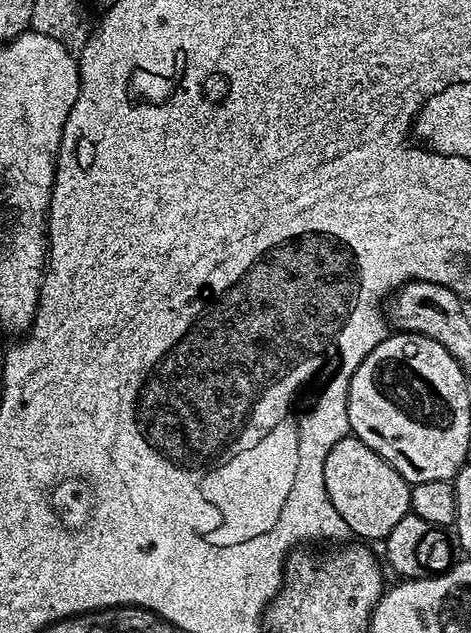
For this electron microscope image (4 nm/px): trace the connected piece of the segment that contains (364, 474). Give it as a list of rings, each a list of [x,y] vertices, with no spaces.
[[[356,435],[340,438],[324,458],[324,486],[326,499],[336,506],[340,518],[348,522],[351,533],[359,541],[385,541],[386,535],[405,516],[411,515],[411,485],[380,454],[376,454]]]

